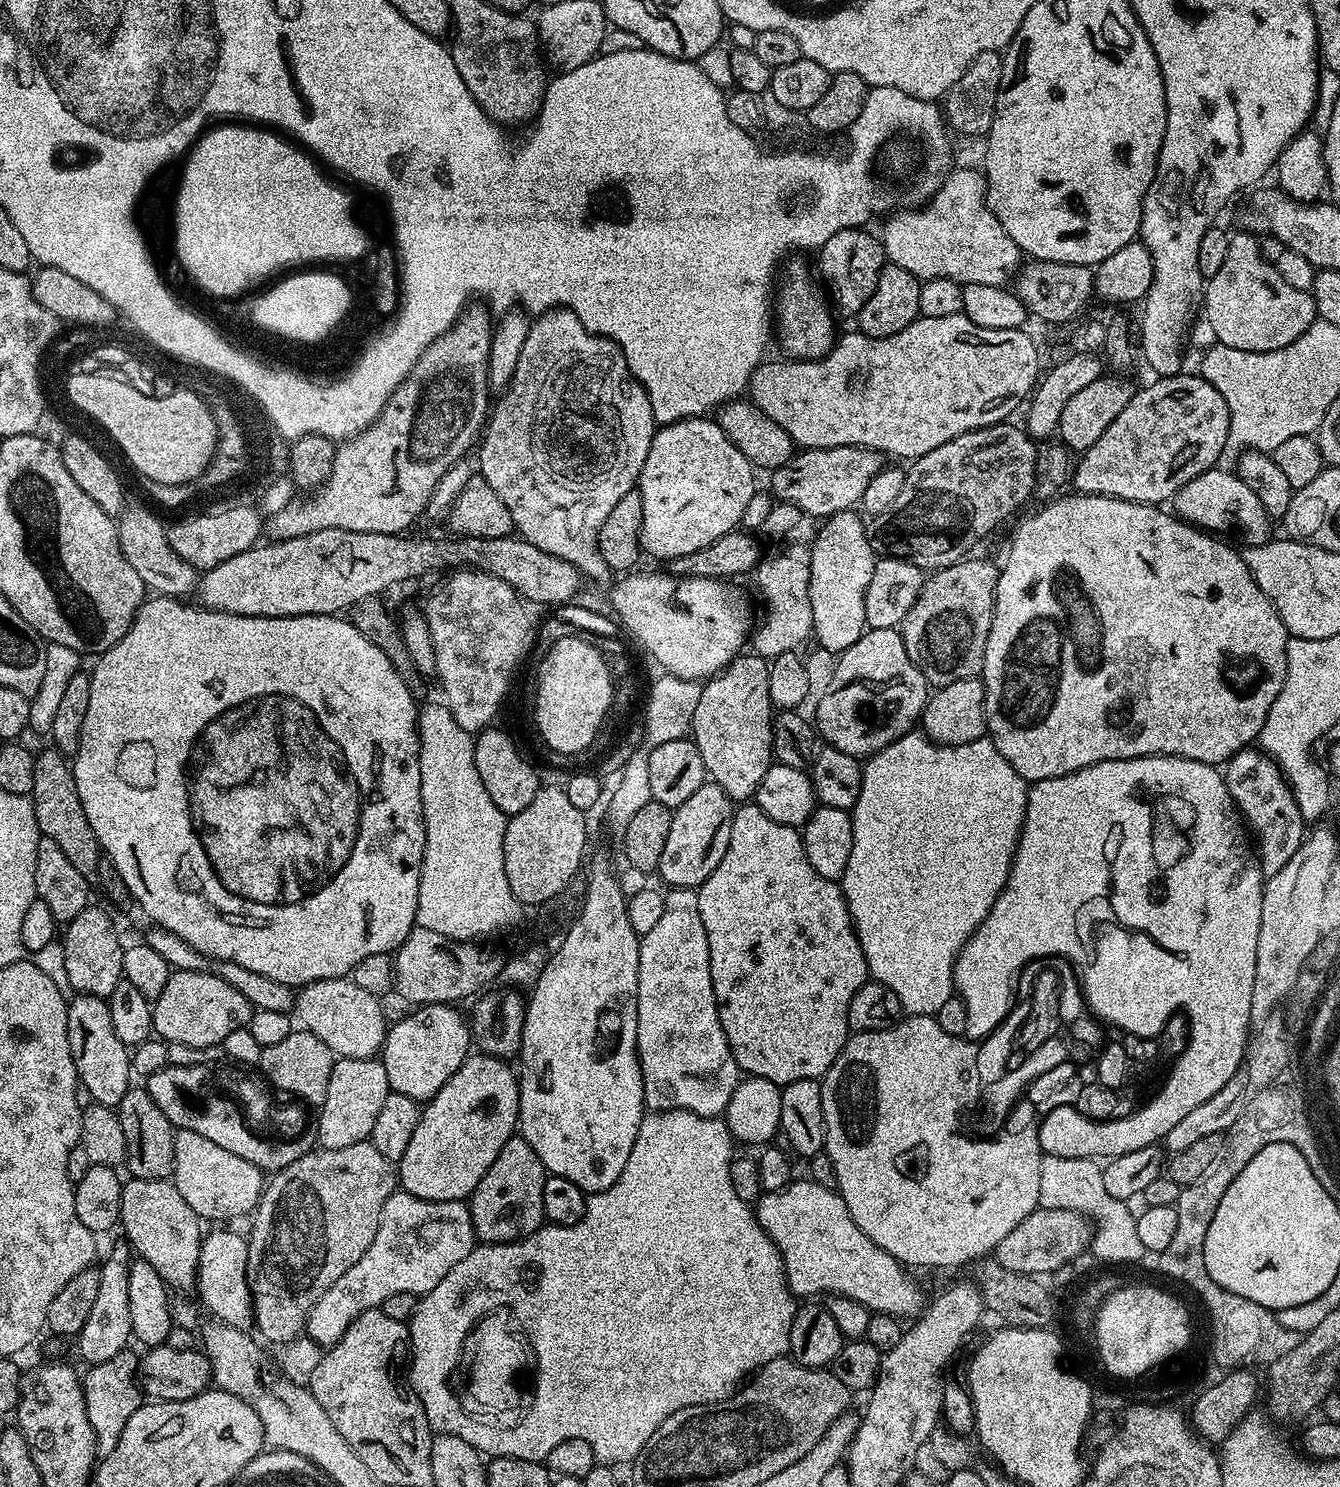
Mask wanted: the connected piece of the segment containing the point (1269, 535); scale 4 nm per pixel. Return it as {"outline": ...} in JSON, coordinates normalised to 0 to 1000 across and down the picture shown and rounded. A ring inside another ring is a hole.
{"outline":[[[913,313],[904,315],[902,317],[894,319],[894,321],[885,324],[885,327],[878,331],[877,339],[876,344],[880,349],[902,359],[923,360],[928,367],[945,365],[950,362],[951,350],[942,340],[939,332],[936,332],[936,330],[927,324],[925,319],[919,316],[916,317]]]}

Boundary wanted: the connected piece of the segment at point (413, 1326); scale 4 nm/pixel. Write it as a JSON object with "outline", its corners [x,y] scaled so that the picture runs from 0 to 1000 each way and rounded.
{"outline":[[[508,745],[481,750],[476,760],[476,765],[473,768],[473,773],[470,773],[470,779],[467,779],[467,787],[464,787],[461,795],[458,795],[458,798],[455,798],[455,800],[443,802],[437,806],[436,818],[431,823],[409,823],[402,826],[399,830],[391,831],[389,834],[383,834],[381,837],[359,836],[353,839],[351,843],[348,843],[348,846],[345,846],[345,849],[342,849],[342,851],[339,851],[339,854],[336,854],[336,857],[333,857],[333,859],[330,859],[330,862],[327,862],[327,865],[324,865],[324,868],[317,869],[316,872],[313,872],[311,878],[307,882],[307,887],[304,890],[306,907],[307,904],[307,918],[304,920],[304,928],[307,930],[307,938],[310,939],[315,943],[315,948],[318,950],[318,954],[323,964],[335,963],[339,964],[342,967],[345,967],[345,970],[351,970],[351,972],[354,972],[356,976],[364,980],[377,979],[384,982],[399,982],[401,983],[408,983],[410,975],[413,975],[413,972],[416,972],[416,970],[422,970],[425,967],[437,967],[437,970],[440,970],[440,975],[443,975],[447,984],[454,986],[463,986],[463,985],[466,984],[468,985],[469,983],[474,983],[475,978],[481,974],[482,970],[485,970],[485,964],[488,964],[488,962],[491,962],[491,959],[494,959],[494,956],[497,954],[500,954],[500,951],[519,944],[535,944],[537,941],[540,941],[550,935],[565,921],[569,920],[575,915],[586,911],[588,909],[590,892],[596,882],[596,874],[588,867],[588,860],[585,856],[585,849],[582,845],[582,841],[578,838],[578,835],[573,832],[572,827],[567,826],[563,814],[556,807],[551,806],[551,803],[548,803],[548,795],[545,795],[545,784],[548,779],[546,771],[548,771],[548,766],[540,752],[522,751]]]}

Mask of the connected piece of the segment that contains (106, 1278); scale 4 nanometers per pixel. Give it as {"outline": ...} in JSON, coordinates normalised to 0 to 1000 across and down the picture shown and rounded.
{"outline":[[[89,835],[81,842],[78,851],[74,851],[75,861],[73,870],[70,873],[70,878],[64,886],[64,892],[61,892],[59,898],[56,899],[55,904],[63,915],[63,918],[82,916],[88,910],[96,906],[96,901],[99,900],[97,892],[97,839],[95,836]]]}

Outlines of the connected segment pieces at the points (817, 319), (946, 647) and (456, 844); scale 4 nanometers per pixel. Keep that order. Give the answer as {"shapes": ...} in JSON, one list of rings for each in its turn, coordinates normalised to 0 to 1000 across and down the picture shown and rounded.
{"shapes":[[[[590,175],[587,176],[588,186],[583,194],[581,192],[581,198],[578,202],[578,221],[581,224],[581,231],[582,229],[582,234],[585,236],[583,237],[592,242],[613,242],[624,233],[624,215],[618,208],[619,204],[616,197],[613,194],[612,197],[602,179],[597,175]]],[[[720,375],[712,381],[698,383],[690,389],[688,397],[685,399],[685,405],[679,408],[679,413],[676,413],[670,423],[673,432],[676,434],[676,440],[679,440],[679,445],[682,445],[685,451],[688,451],[688,453],[696,463],[725,455],[731,455],[734,451],[736,429],[739,429],[746,382],[740,380],[737,377],[725,376]]],[[[334,473],[313,474],[310,480],[310,492],[313,495],[313,533],[315,534],[315,545],[316,545],[316,557],[318,558],[318,569],[315,574],[315,585],[313,586],[313,595],[312,596],[312,612],[310,621],[318,625],[324,625],[334,632],[346,632],[347,633],[360,633],[360,629],[367,629],[375,624],[379,624],[390,613],[389,609],[386,608],[384,601],[381,599],[381,593],[378,593],[378,580],[376,579],[376,564],[380,549],[376,548],[372,542],[369,542],[366,534],[363,534],[363,529],[360,529],[360,523],[357,523],[357,515],[354,515],[354,504],[355,499],[353,493],[349,492],[342,486],[339,486],[339,480],[335,477]]]]}

